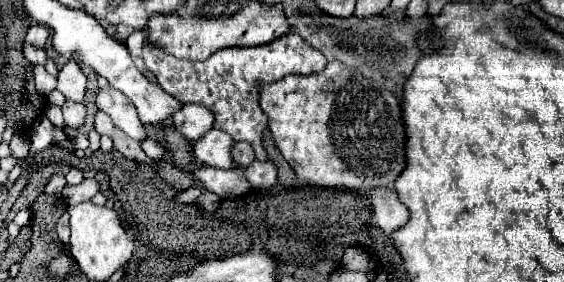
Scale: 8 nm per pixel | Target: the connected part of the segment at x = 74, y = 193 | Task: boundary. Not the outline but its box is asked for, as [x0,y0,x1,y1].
[62,178,98,206]

